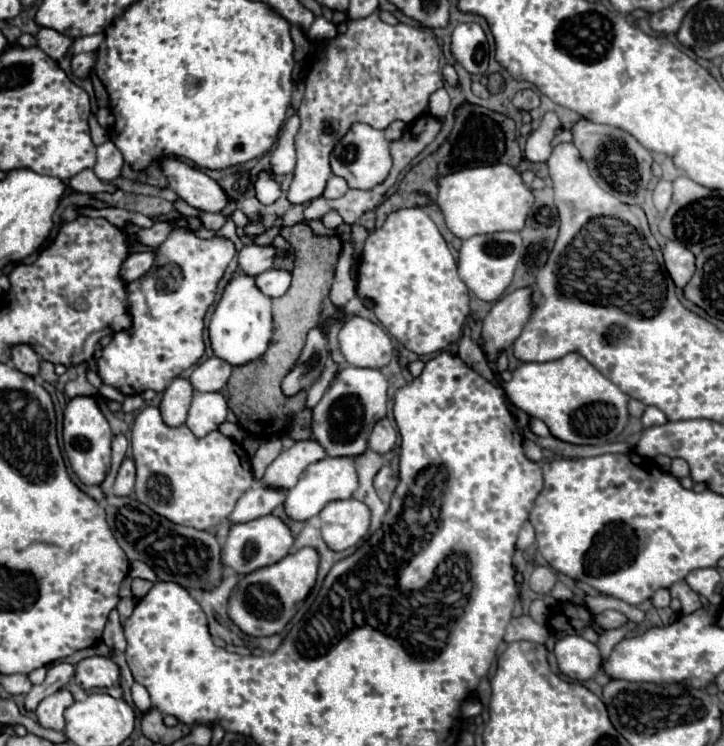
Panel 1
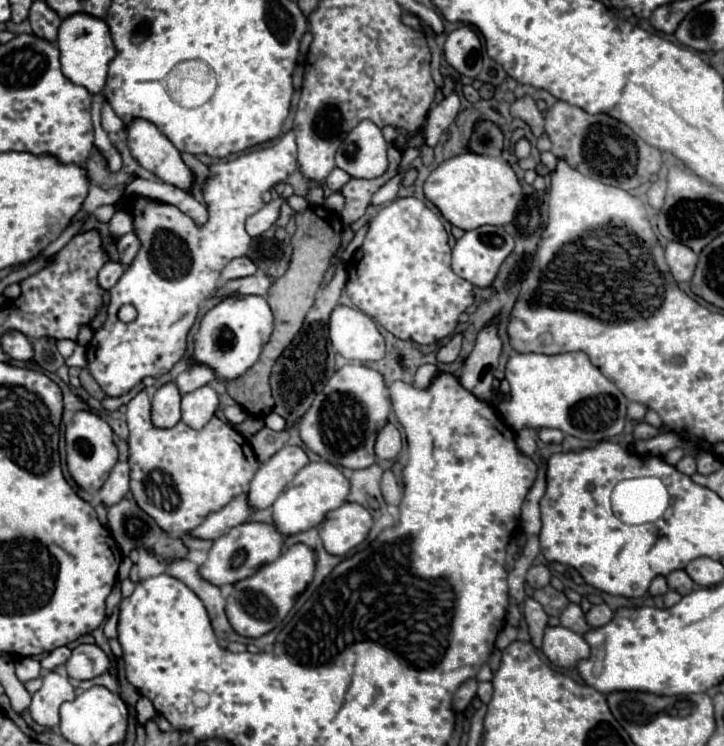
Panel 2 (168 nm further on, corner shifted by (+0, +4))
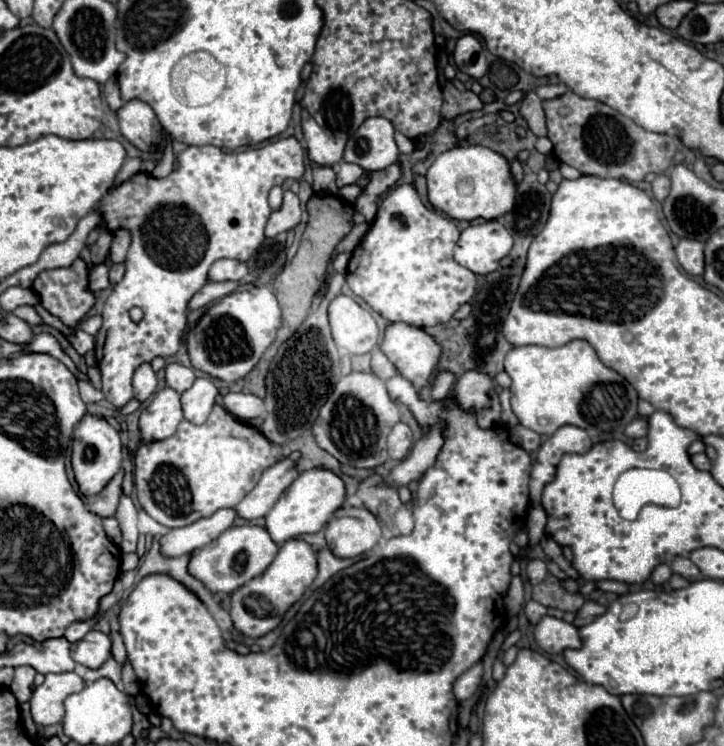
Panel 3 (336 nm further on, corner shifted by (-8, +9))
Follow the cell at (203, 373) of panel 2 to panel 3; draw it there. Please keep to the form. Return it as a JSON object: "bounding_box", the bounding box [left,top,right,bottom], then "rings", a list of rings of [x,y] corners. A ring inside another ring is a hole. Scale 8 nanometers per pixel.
{"bounding_box":[166,363,196,393],"rings":[[[178,363],[166,365],[166,387],[174,389],[176,393],[186,391],[194,383],[194,379],[196,379],[196,375],[190,367],[184,367]]]}

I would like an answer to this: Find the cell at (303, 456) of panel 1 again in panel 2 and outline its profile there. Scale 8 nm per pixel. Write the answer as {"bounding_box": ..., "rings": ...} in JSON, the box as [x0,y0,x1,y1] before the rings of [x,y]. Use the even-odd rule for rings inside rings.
{"bounding_box":[248,446,308,510],"rings":[[[284,446],[256,472],[248,500],[256,510],[270,508],[278,494],[292,482],[296,472],[308,464],[308,454],[300,446]]]}

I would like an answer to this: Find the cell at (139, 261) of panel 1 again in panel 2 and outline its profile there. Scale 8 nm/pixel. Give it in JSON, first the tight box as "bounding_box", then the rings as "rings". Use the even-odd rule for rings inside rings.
{"bounding_box":[98,262,128,290],"rings":[[[106,262],[98,274],[98,284],[104,288],[104,290],[110,290],[118,280],[120,276],[126,272],[128,266],[120,264],[120,262]]]}

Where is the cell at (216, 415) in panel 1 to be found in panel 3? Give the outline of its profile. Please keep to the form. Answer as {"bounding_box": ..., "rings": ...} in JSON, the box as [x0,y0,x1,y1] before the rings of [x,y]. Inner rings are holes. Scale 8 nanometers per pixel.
{"bounding_box":[180,377,218,425],"rings":[[[206,377],[196,379],[194,385],[180,395],[184,419],[188,419],[194,425],[202,425],[210,415],[212,405],[216,403],[216,395],[218,395],[218,389],[210,379]]]}

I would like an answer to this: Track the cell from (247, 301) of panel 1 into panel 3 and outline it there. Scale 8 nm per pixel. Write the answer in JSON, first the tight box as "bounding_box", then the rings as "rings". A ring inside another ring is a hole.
{"bounding_box":[186,287,280,383],"rings":[[[248,287],[234,291],[208,307],[196,327],[188,331],[186,347],[192,367],[226,383],[238,381],[246,377],[260,361],[262,353],[274,341],[280,323],[280,305],[270,287]]]}

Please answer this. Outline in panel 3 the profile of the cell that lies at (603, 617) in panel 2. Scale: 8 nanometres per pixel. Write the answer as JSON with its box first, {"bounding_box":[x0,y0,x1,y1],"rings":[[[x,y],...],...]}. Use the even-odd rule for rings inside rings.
{"bounding_box":[572,601,606,627],"rings":[[[586,601],[586,603],[578,609],[572,625],[574,625],[574,627],[584,627],[584,625],[588,625],[590,621],[594,621],[596,617],[600,617],[604,611],[606,611],[606,609],[604,609],[602,605],[598,605],[598,603],[594,603],[594,601]]]}

